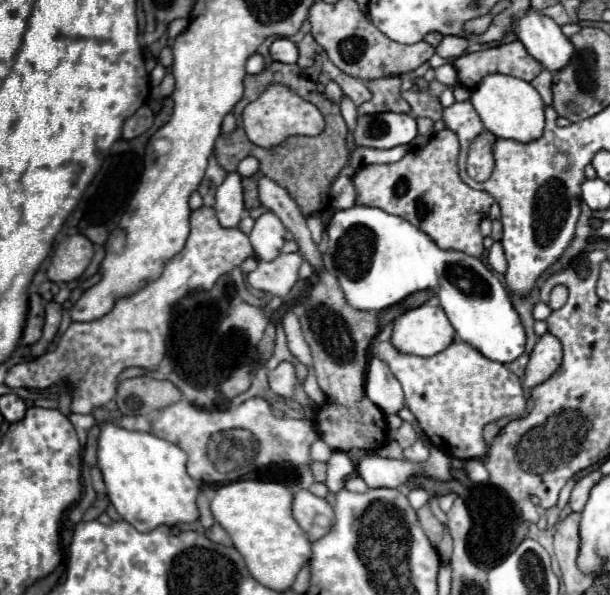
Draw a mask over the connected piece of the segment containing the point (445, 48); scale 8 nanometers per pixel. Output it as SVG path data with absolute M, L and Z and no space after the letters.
M448 35L448 37L444 37L444 39L438 43L436 53L438 53L440 57L444 57L444 59L452 61L452 59L456 59L456 57L464 55L466 47L468 47L468 41L466 41L464 37L454 37L454 35Z

